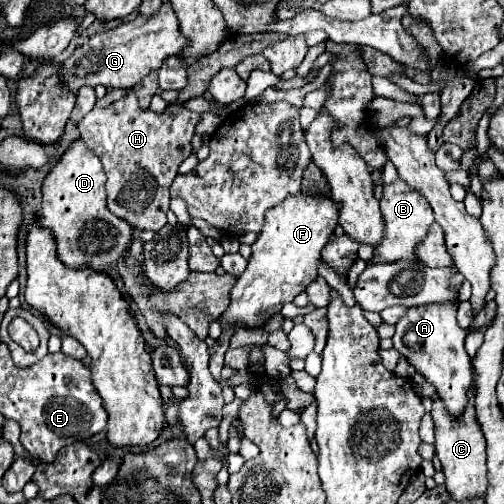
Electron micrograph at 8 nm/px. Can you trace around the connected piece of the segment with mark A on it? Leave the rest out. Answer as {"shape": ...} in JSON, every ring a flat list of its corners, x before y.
{"shape":[[453,301,453,305,419,305,409,307,409,313,401,317,395,325,393,343,395,349,409,359,409,363,425,375,429,383,435,385,437,395,443,399,445,407,453,417,459,417,467,405,467,391,471,385,471,359,463,347,467,331,463,331,457,325,457,305,459,301]]}

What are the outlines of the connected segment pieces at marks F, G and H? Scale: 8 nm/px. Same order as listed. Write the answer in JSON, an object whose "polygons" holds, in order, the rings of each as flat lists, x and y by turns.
{"polygons":[[[295,193,289,195,281,205,275,205,265,213,265,225,251,245,253,255,247,269,231,289,231,305,219,317,221,327,245,323,247,329,261,327,271,315,279,313,281,307,295,299,297,293,305,291,307,285,317,277,319,253,331,239,337,227,339,205,327,195]],[[163,3,153,17,137,15,133,21,125,21,111,31,101,31,93,35,85,45,79,45,75,53,63,63,61,77,65,79,71,91,79,91,85,85,105,85,123,89,133,87,143,77,147,77,149,71,161,69,167,57,183,59,185,45,189,45,189,41,179,31,179,21,171,3]],[[133,89,109,107,93,107,77,129,87,147,101,159,107,173,107,207,137,231,159,231,167,223,169,187,179,173,179,165,191,155,191,137,199,113,183,105,169,105,163,115,143,111]]]}

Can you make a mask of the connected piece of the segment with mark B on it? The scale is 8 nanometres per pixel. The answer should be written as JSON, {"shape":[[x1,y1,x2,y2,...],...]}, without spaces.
{"shape":[[397,179,391,185,383,187,381,197,381,213,385,221,385,239,375,251,375,257,371,263,391,263,397,259,417,259,415,257,415,245,425,237,429,225,433,223,433,209,429,209,429,203,421,193,415,189,409,189,401,179]]}

